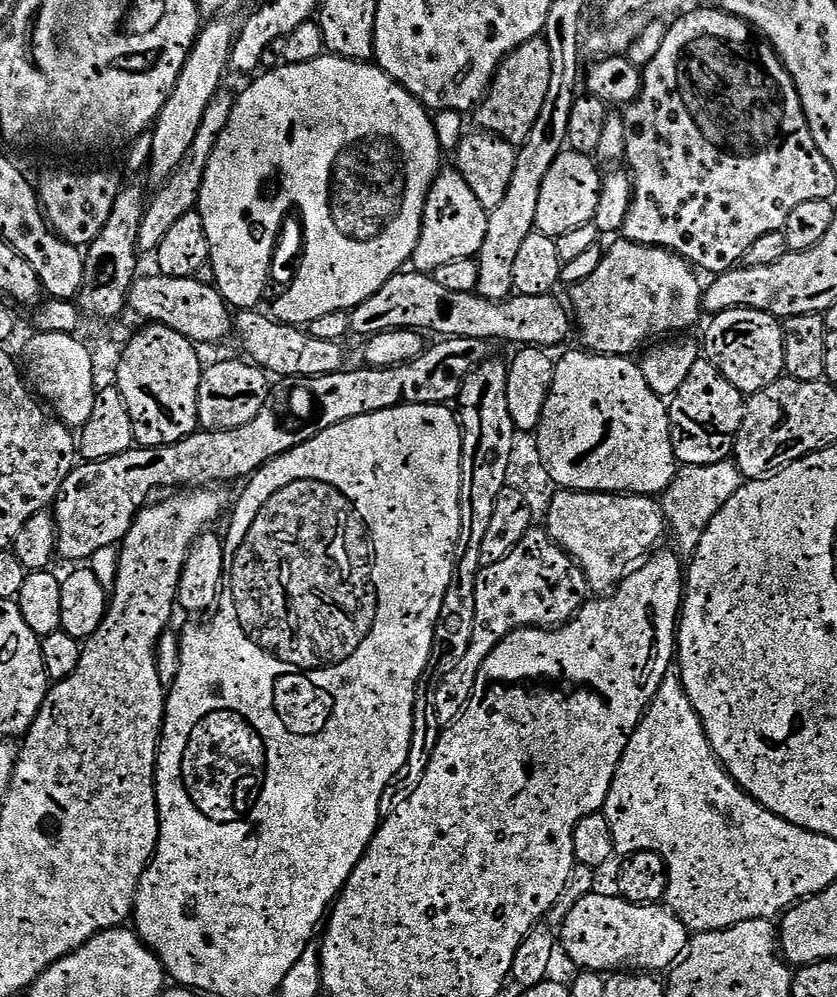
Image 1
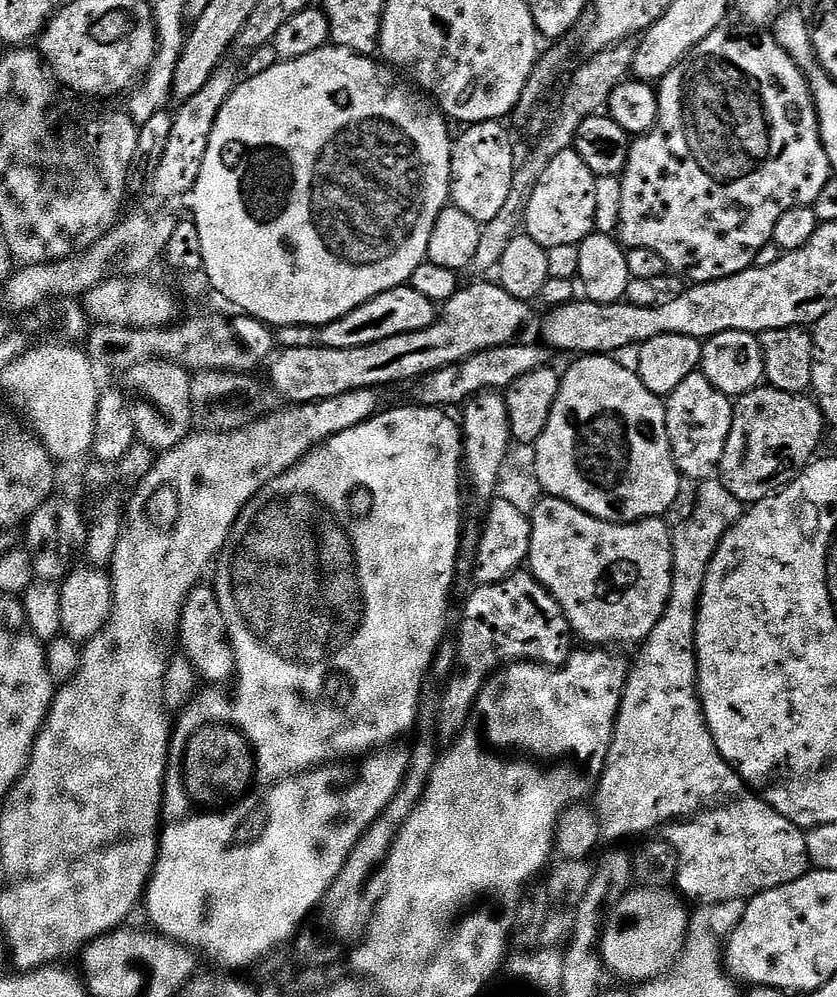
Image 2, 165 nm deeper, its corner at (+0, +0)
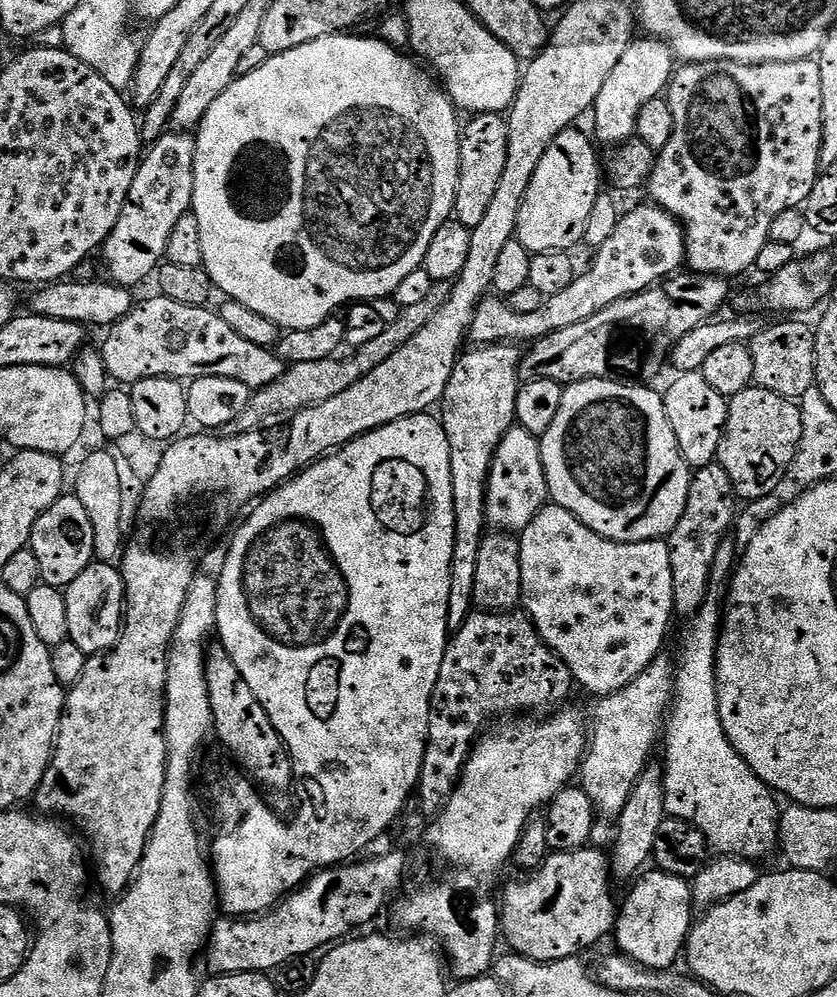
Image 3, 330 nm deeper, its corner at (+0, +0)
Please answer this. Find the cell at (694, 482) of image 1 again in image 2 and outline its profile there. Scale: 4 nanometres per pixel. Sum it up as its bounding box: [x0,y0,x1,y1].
[594,478,810,906]

